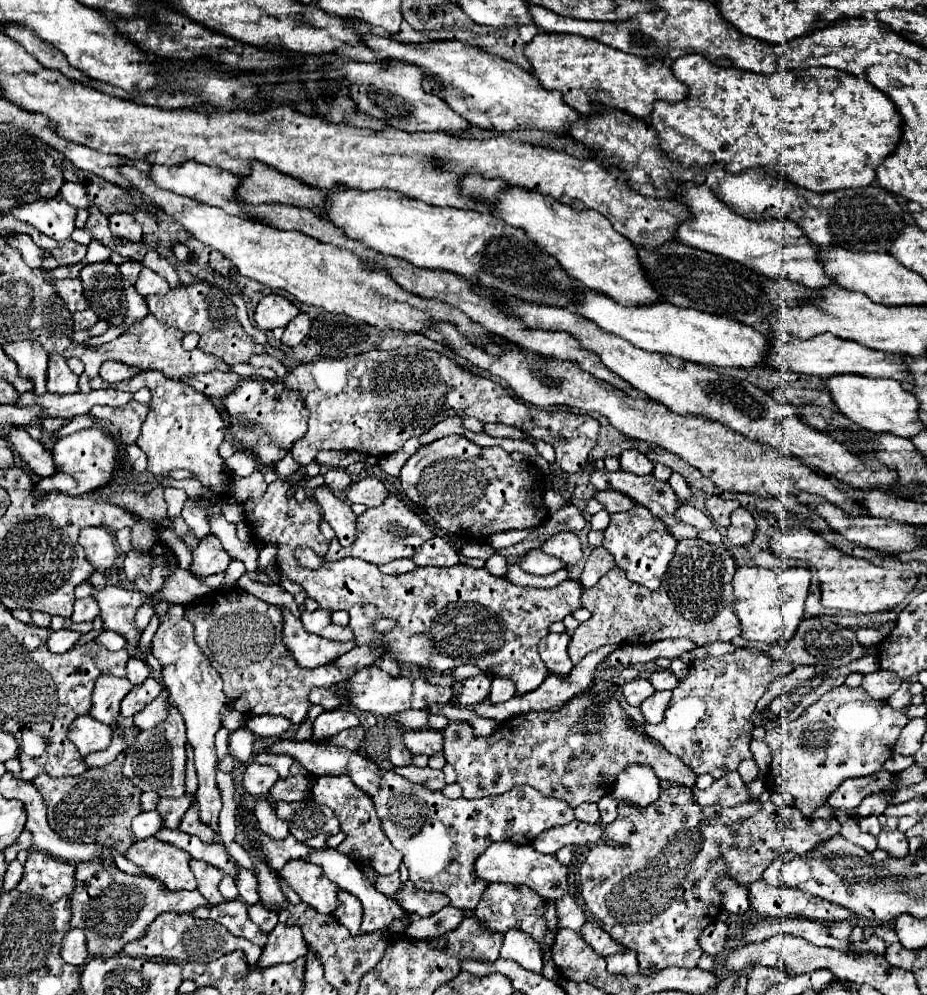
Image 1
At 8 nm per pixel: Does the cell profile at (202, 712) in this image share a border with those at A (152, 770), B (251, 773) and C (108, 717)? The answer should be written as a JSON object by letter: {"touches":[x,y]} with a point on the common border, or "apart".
{"A":{"touches":[182,718]},"B":"apart","C":"apart"}

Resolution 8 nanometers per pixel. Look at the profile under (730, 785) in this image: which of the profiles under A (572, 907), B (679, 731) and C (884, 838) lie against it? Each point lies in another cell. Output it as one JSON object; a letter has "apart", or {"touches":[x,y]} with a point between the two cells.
{"A":"apart","B":{"touches":[726,773]},"C":"apart"}

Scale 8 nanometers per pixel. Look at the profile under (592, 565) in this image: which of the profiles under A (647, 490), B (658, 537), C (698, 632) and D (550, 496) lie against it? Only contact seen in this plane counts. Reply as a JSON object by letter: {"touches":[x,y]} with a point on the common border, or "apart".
{"A":"apart","B":{"touches":[611,554]},"C":{"touches":[600,578]},"D":"apart"}

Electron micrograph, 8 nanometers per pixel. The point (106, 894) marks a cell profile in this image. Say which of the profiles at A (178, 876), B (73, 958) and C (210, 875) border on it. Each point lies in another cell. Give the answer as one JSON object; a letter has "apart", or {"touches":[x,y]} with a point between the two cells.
{"A":{"touches":[171,889]},"B":{"touches":[85,938]},"C":{"touches":[203,896]}}

